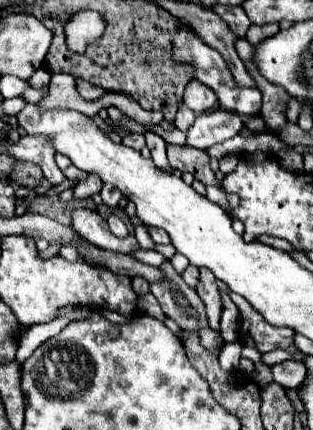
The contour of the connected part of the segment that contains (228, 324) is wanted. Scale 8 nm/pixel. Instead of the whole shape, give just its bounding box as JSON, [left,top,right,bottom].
[221,292,239,342]

